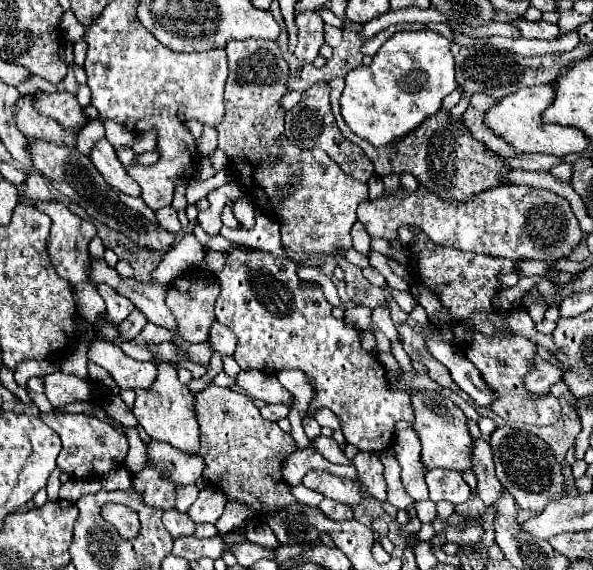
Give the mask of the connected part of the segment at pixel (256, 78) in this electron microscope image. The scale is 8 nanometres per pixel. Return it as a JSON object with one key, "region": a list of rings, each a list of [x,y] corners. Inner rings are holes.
{"region":[[[264,39],[228,41],[226,53],[228,53],[228,67],[230,67],[230,75],[226,79],[226,91],[224,91],[226,115],[216,129],[218,129],[218,149],[222,149],[228,155],[228,173],[234,175],[234,181],[240,183],[246,197],[252,199],[256,209],[262,209],[266,215],[276,215],[280,223],[284,247],[288,247],[294,253],[332,257],[344,269],[346,293],[350,301],[356,301],[356,305],[368,309],[384,307],[386,305],[384,289],[374,287],[368,279],[364,279],[362,271],[342,255],[346,249],[352,247],[350,229],[356,221],[356,209],[360,201],[368,197],[368,185],[344,175],[342,169],[324,151],[304,151],[292,145],[292,141],[284,137],[284,109],[280,101],[288,93],[290,69],[278,43],[264,41]]]}

